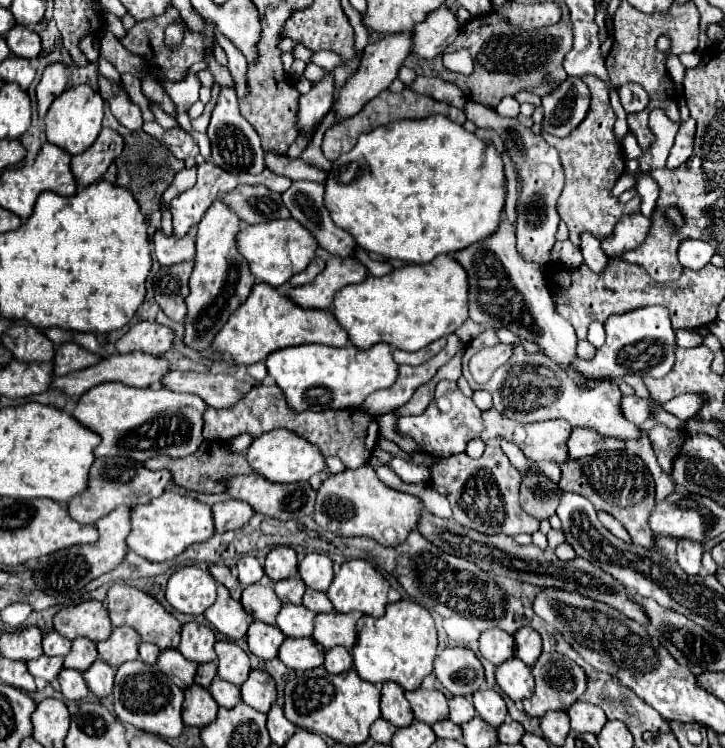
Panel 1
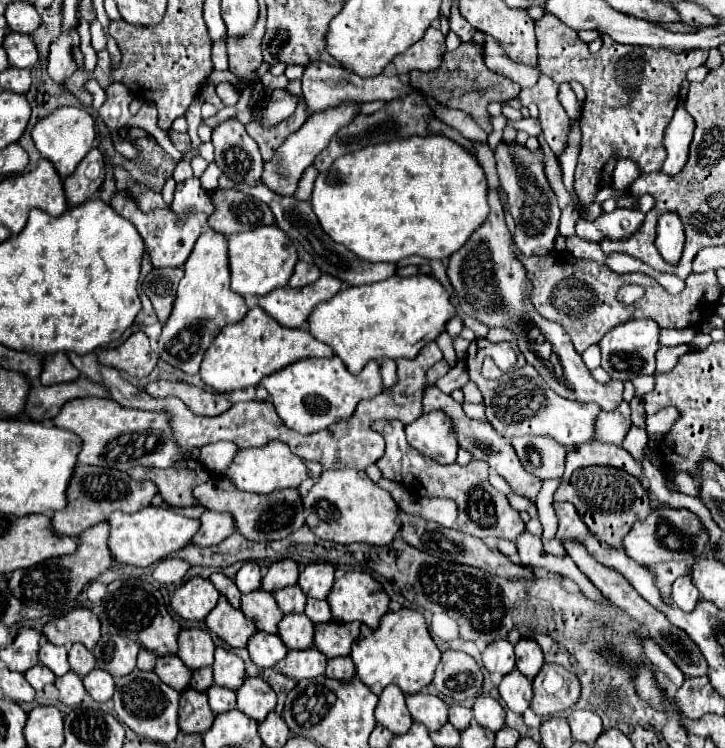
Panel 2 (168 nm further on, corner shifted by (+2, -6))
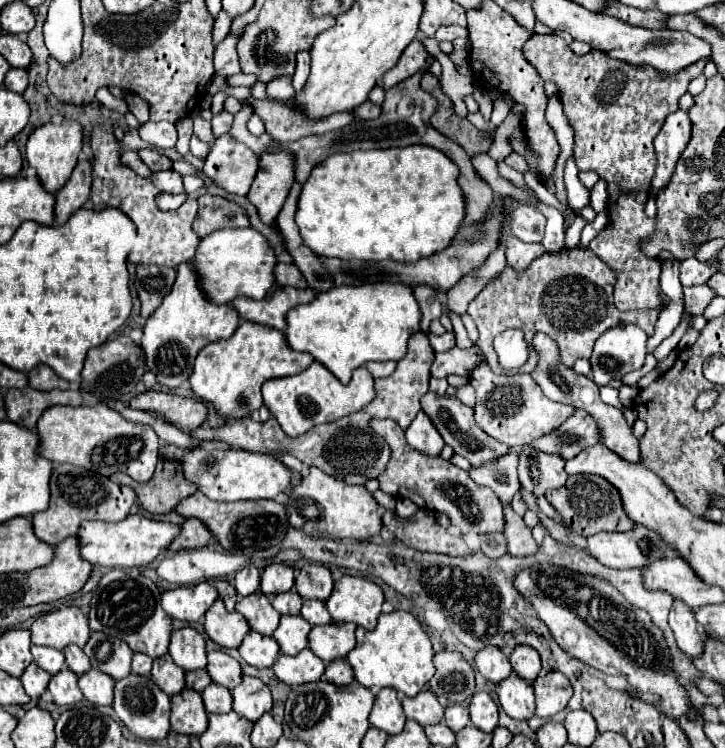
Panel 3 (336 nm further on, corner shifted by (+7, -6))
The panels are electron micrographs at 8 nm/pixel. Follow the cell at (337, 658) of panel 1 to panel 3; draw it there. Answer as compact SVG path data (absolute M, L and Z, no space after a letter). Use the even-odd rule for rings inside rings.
M333 660L325 670L325 680L335 686L349 686L353 682L353 672L347 660Z

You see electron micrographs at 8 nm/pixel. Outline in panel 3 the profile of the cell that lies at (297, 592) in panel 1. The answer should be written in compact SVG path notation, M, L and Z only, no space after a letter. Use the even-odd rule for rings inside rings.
M291 590L287 594L279 594L273 598L273 608L279 612L279 614L289 614L289 616L297 616L299 610L301 610L301 604L303 604L303 598Z

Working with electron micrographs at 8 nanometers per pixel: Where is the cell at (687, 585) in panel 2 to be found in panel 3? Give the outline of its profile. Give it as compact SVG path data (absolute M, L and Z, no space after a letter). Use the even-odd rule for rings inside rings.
M679 600L673 602L671 614L669 614L669 626L675 634L675 640L681 652L689 660L697 660L703 654L703 634L695 624L695 618L691 616L691 610L685 604L679 604Z

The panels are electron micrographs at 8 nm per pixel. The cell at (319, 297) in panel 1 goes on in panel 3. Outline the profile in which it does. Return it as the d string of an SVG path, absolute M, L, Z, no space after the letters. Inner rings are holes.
M275 286L265 296L265 300L255 302L255 300L241 296L241 298L235 298L231 302L231 306L237 310L241 320L271 326L275 330L283 330L287 326L285 324L287 312L299 304L311 302L313 298L315 298L315 292L311 288L299 290L299 288L291 288L291 286Z

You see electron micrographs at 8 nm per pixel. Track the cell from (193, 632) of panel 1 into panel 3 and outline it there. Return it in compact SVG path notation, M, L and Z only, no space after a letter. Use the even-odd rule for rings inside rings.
M195 628L175 630L169 644L169 654L183 670L199 670L207 666L205 640Z

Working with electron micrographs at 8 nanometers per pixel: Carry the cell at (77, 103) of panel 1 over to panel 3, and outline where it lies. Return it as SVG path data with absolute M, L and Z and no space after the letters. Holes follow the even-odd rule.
M63 120L59 126L45 124L31 132L27 146L25 146L25 158L27 158L29 166L33 166L37 170L37 178L49 194L55 194L57 190L61 190L65 186L65 182L69 180L69 176L77 164L81 146L83 146L83 130L81 130L81 124L75 120Z

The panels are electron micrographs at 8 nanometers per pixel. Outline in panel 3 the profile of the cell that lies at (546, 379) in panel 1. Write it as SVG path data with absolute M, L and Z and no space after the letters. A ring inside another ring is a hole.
M481 362L469 376L471 386L477 392L477 404L473 408L477 426L491 438L507 444L509 448L521 448L535 440L535 436L547 434L559 428L575 408L559 404L543 396L541 388L535 384L531 374L493 374L487 362Z

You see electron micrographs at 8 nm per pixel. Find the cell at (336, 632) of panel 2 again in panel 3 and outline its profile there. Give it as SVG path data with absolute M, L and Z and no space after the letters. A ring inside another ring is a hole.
M355 624L313 626L309 632L309 648L325 662L345 658L355 648Z

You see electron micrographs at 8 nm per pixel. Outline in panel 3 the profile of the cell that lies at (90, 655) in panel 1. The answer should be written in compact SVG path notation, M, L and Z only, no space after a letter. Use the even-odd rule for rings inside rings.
M75 644L67 646L67 648L63 650L63 654L65 654L65 664L67 664L67 668L71 668L75 674L81 676L83 672L87 672L87 670L91 668L91 664L89 664L85 652L79 650Z

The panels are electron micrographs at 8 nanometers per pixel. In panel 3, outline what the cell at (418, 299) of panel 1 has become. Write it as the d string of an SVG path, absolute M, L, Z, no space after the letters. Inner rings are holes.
M363 284L363 286L335 286L327 292L319 292L313 302L295 306L287 312L285 340L295 352L307 352L315 362L323 364L335 378L349 384L351 372L371 360L401 360L405 356L407 340L411 334L419 332L419 304L413 290L405 284Z

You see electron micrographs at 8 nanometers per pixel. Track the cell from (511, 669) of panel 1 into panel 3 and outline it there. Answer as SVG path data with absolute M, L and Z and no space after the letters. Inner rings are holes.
M515 672L497 686L501 708L513 720L529 720L535 714L535 696L529 682L521 680Z

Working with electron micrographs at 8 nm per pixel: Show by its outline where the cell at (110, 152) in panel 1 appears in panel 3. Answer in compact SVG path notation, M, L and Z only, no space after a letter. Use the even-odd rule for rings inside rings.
M79 162L69 178L69 182L55 194L55 222L65 224L67 218L77 212L87 200L91 192L91 164Z

